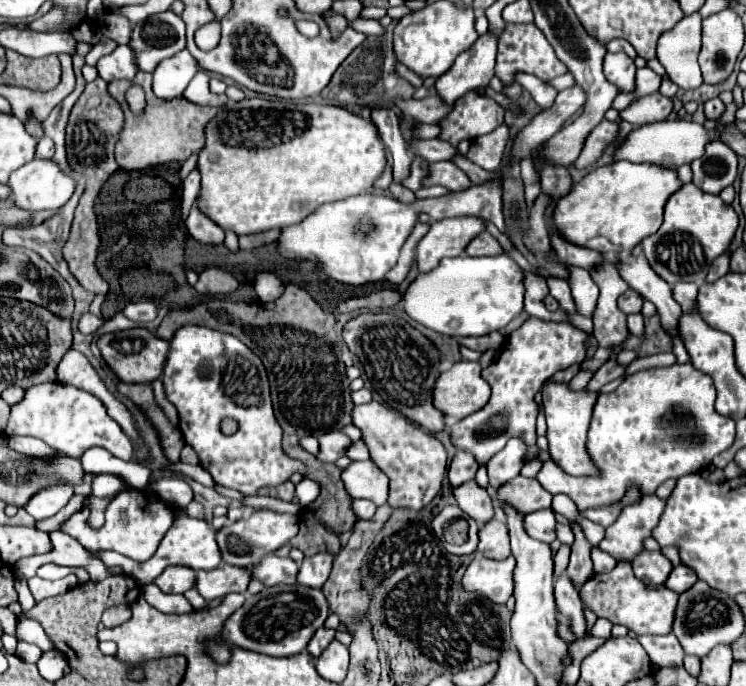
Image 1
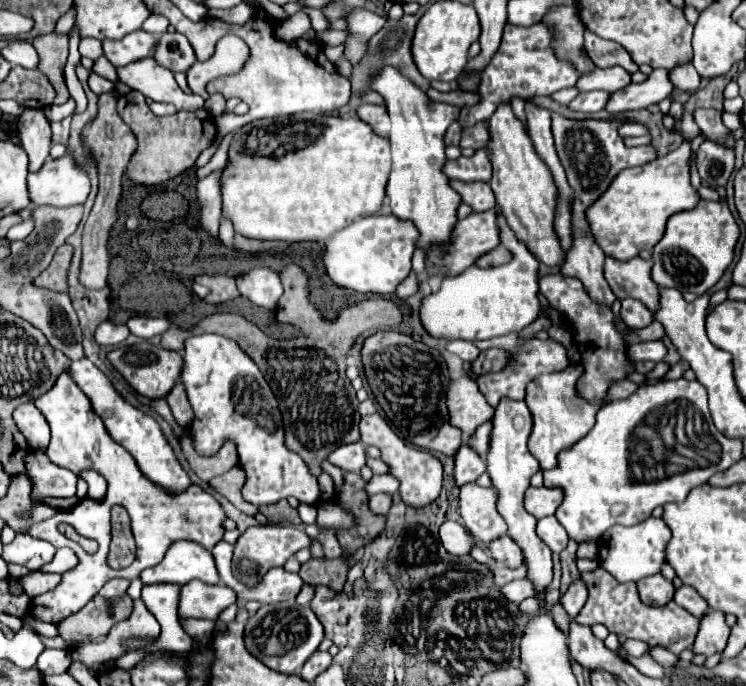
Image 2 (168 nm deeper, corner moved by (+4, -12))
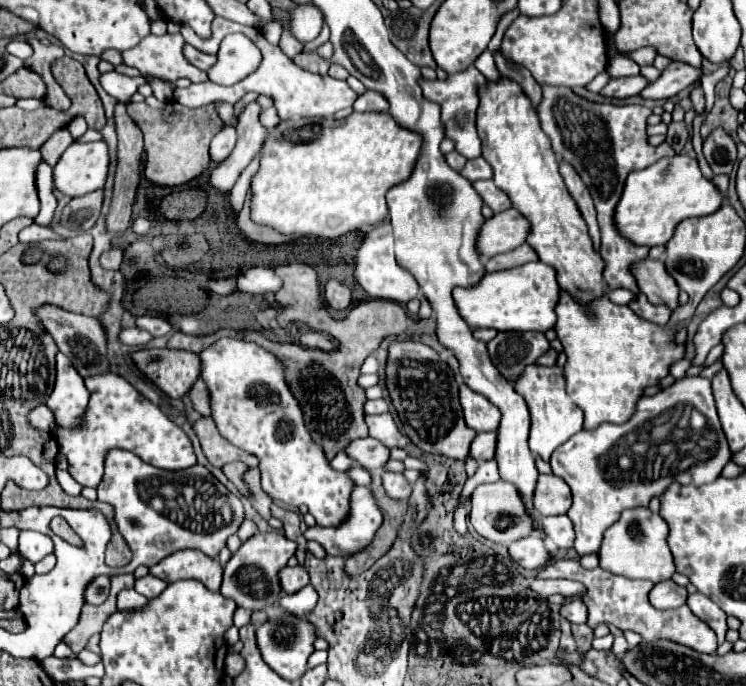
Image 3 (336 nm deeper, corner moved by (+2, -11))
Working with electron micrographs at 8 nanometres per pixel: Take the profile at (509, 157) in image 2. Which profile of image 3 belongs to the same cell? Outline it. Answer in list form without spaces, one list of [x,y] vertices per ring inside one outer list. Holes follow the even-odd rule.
[[[505,75],[479,87],[479,99],[477,131],[483,141],[483,159],[493,167],[493,181],[507,191],[513,207],[531,221],[527,243],[543,263],[555,267],[561,289],[581,307],[589,307],[605,295],[605,261],[599,251],[595,251],[587,223],[563,183],[551,139],[541,129],[531,99],[527,99],[519,83]]]

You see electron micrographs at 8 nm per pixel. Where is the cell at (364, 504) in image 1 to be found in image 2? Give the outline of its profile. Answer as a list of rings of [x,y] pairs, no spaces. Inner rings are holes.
[[[375,494],[375,496],[369,498],[369,510],[375,512],[375,514],[385,514],[389,506],[391,506],[389,494]]]

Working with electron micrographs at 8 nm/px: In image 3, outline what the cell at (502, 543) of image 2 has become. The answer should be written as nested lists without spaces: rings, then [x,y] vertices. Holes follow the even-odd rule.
[[[531,535],[531,537],[525,537],[517,543],[511,543],[509,545],[509,555],[521,567],[533,569],[533,571],[539,571],[553,561],[553,555],[549,553],[545,541],[539,535]]]

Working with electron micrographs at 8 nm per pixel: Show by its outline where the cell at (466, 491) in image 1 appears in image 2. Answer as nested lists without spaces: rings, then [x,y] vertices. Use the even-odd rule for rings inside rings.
[[[465,484],[459,496],[459,510],[465,526],[481,542],[491,542],[507,532],[507,524],[497,514],[495,490],[481,488],[477,484]]]

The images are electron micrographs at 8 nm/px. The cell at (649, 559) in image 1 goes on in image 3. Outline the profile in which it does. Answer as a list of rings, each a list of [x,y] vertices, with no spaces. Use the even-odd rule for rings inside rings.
[[[665,581],[665,583],[659,583],[651,589],[649,601],[655,609],[677,609],[677,607],[685,605],[687,589],[679,587],[673,581]]]

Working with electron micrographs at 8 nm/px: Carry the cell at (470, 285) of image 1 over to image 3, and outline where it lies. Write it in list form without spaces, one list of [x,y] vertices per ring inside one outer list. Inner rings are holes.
[[[525,263],[507,271],[485,273],[479,285],[471,289],[457,287],[453,299],[461,317],[471,327],[493,327],[497,331],[541,331],[555,327],[555,305],[559,301],[561,287],[555,279],[555,269],[541,263]]]

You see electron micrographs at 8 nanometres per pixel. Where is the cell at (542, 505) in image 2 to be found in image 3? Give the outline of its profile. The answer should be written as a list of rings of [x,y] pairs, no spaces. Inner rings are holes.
[[[539,475],[533,493],[533,507],[541,515],[563,515],[571,507],[571,489],[557,475]]]

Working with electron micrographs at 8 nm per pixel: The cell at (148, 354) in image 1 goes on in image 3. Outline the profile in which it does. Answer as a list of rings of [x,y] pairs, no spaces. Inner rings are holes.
[[[139,349],[131,357],[133,357],[135,365],[139,367],[139,371],[145,373],[147,379],[151,383],[155,383],[171,399],[183,399],[191,391],[191,387],[197,381],[197,377],[201,375],[201,359],[193,351],[179,351],[179,349]]]

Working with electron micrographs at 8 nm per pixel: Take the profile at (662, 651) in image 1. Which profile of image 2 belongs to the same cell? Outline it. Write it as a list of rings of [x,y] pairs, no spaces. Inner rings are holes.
[[[625,640],[625,642],[621,644],[621,648],[623,648],[627,654],[631,654],[631,656],[645,656],[645,654],[649,654],[649,646],[643,644],[643,642],[637,642],[637,640]]]

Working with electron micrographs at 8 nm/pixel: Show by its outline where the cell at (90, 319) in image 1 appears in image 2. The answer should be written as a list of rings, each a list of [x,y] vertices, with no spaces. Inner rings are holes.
[[[101,322],[93,334],[95,342],[101,346],[117,346],[129,336],[129,330],[125,326],[117,326],[113,322]]]

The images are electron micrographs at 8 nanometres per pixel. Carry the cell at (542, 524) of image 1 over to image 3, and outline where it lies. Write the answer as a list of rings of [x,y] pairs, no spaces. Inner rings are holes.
[[[557,515],[557,517],[543,517],[541,519],[541,529],[545,535],[563,549],[573,547],[575,541],[575,531],[573,531],[573,521],[567,515]]]

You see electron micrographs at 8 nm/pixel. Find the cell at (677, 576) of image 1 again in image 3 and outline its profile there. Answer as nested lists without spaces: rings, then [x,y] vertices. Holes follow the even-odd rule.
[[[701,593],[689,595],[687,605],[701,621],[705,621],[717,633],[717,639],[719,639],[719,645],[721,645],[725,641],[725,635],[727,635],[727,629],[729,629],[727,627],[727,615],[709,597],[705,597]]]

